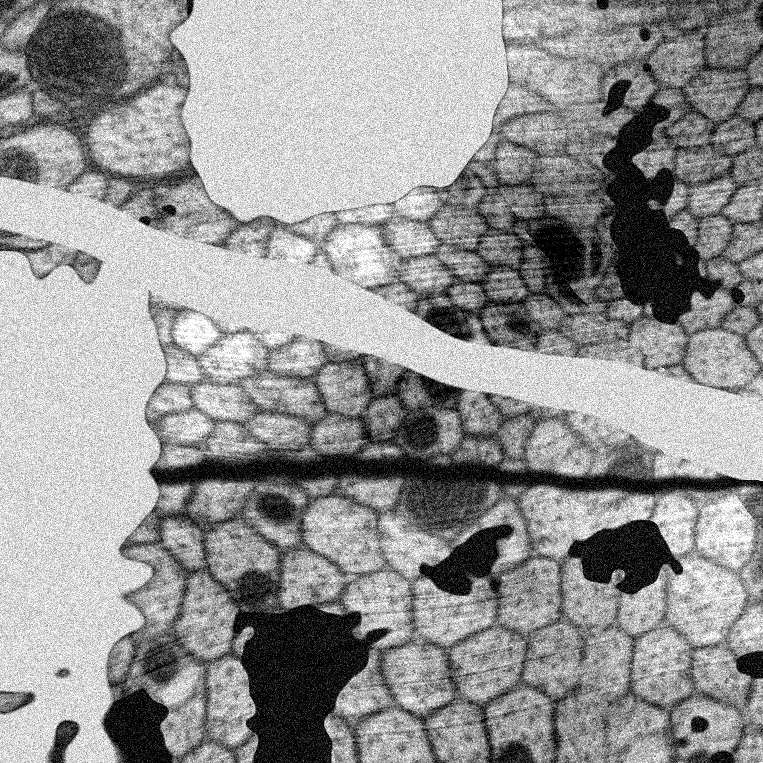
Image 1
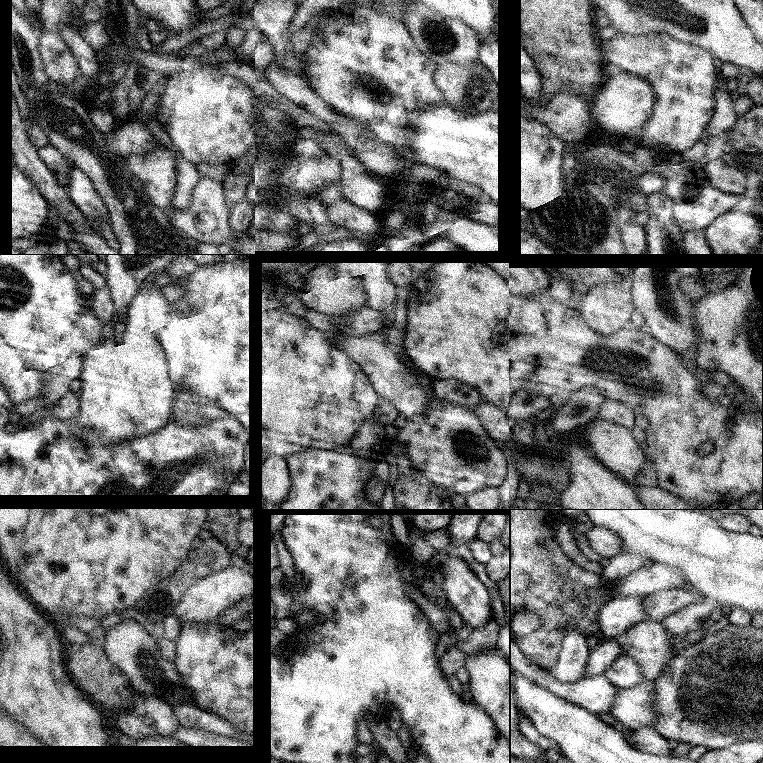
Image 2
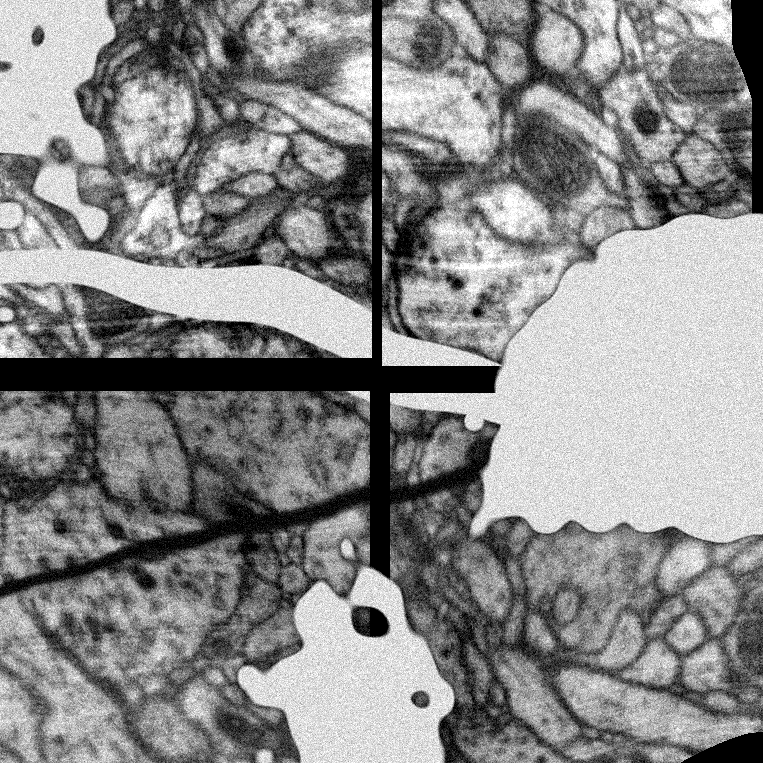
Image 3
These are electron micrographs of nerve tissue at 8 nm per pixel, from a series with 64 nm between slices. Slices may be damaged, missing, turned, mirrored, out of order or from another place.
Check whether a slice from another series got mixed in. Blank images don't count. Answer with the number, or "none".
1

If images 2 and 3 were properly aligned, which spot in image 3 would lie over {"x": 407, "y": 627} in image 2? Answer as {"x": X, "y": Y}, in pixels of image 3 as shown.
{"x": 441, "y": 642}

